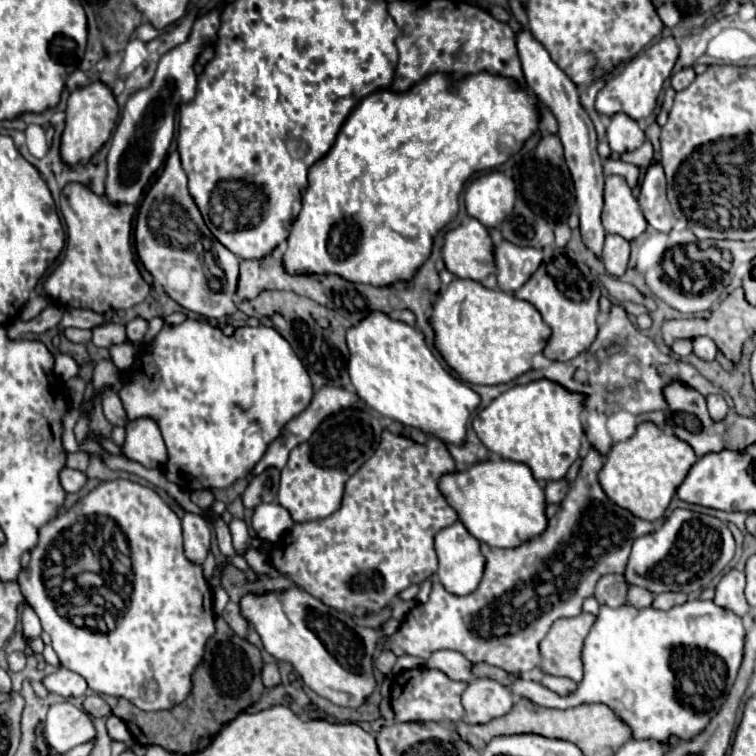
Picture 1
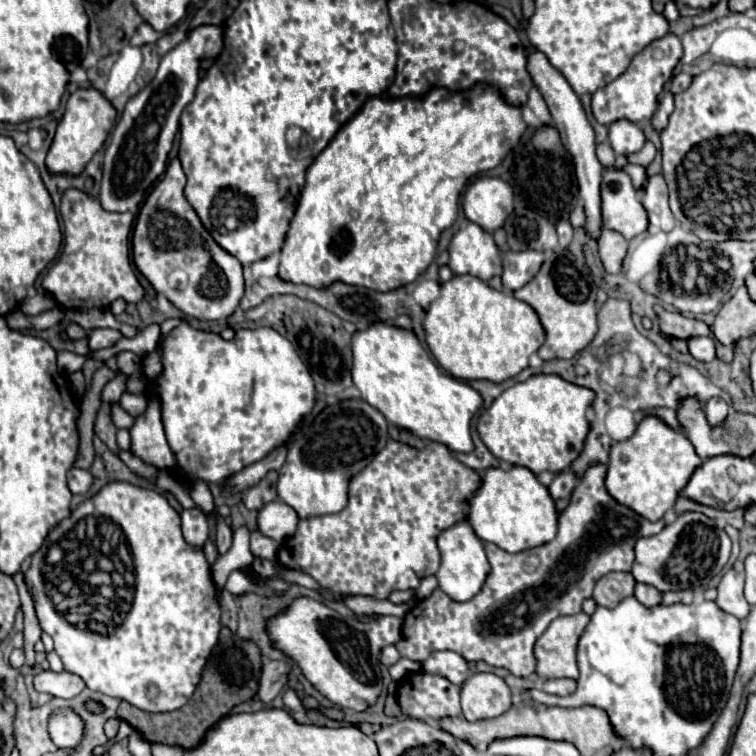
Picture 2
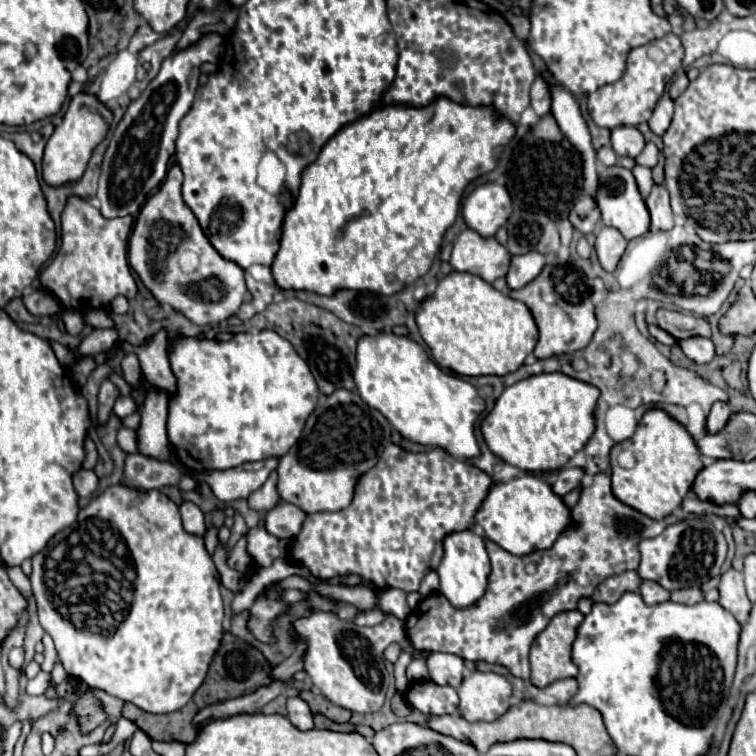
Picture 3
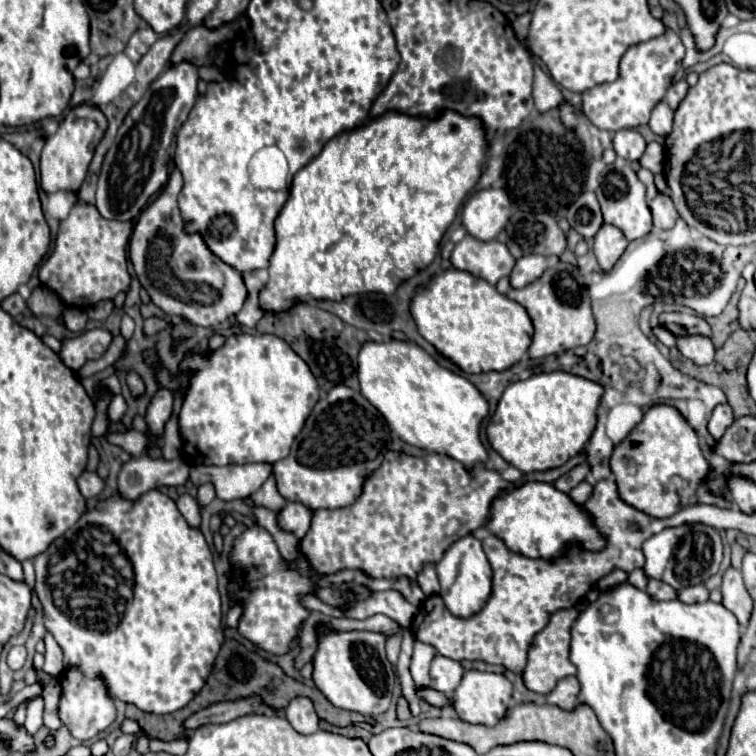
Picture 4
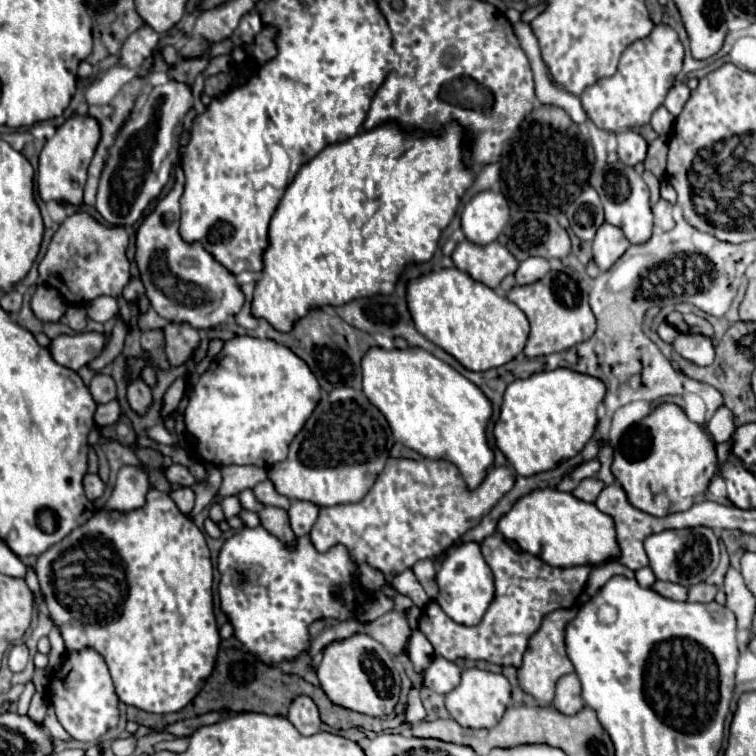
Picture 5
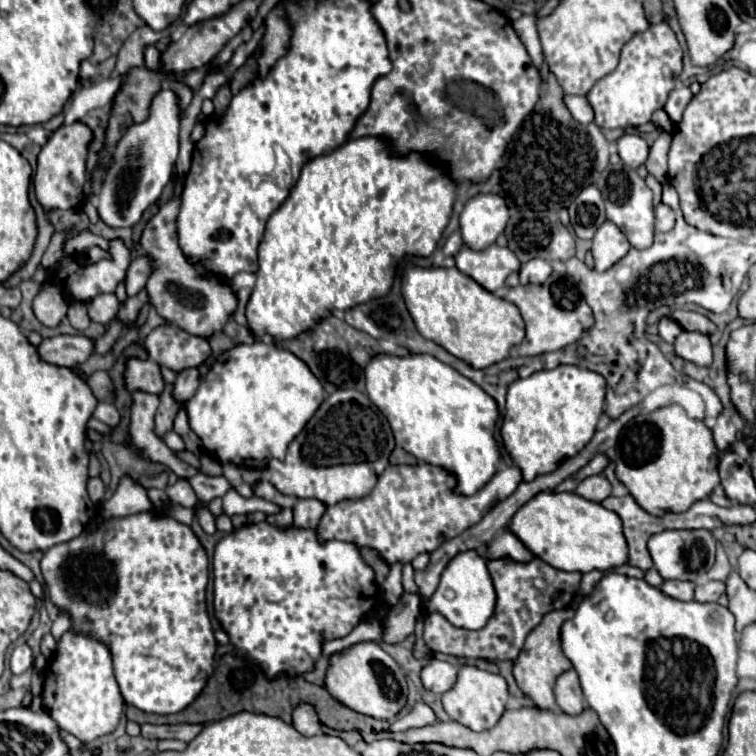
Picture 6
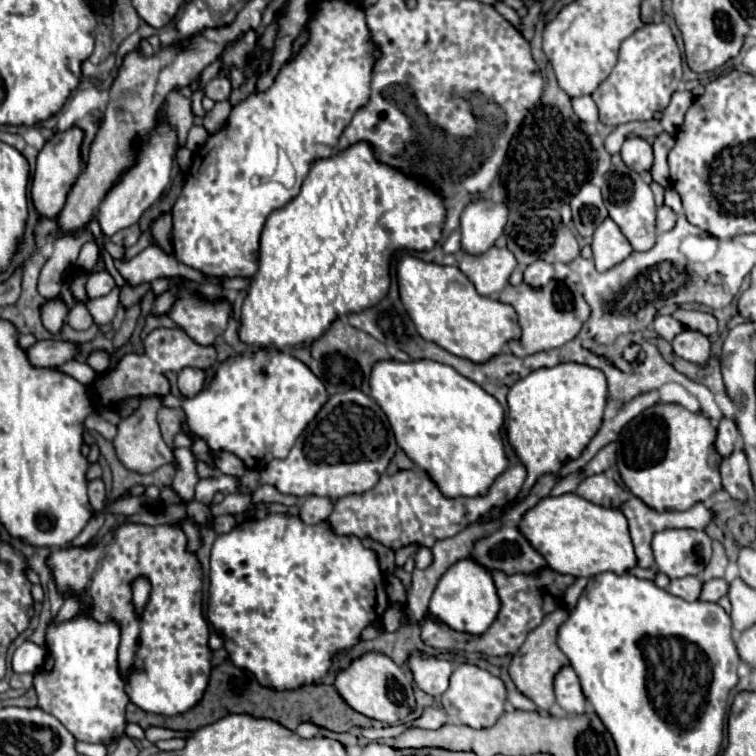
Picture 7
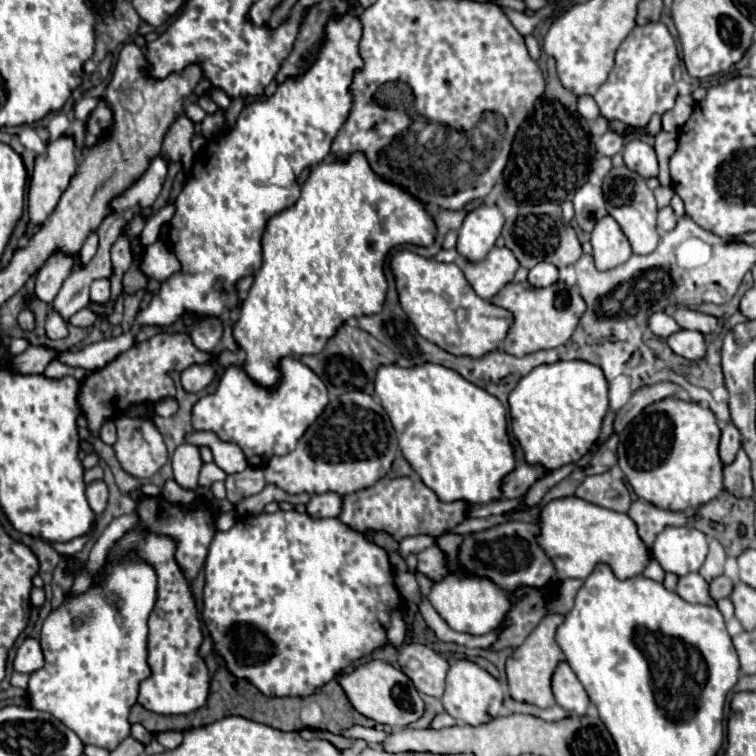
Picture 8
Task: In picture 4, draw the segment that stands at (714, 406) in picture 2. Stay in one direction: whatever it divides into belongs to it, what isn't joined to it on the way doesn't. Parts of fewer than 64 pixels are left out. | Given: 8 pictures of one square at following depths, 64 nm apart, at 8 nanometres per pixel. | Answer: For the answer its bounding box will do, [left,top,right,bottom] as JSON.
[708,404,734,440]

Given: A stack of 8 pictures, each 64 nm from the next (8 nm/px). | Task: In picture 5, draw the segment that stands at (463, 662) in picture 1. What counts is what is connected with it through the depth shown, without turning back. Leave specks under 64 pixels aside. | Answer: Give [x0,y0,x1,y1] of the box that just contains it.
[424,656,460,694]

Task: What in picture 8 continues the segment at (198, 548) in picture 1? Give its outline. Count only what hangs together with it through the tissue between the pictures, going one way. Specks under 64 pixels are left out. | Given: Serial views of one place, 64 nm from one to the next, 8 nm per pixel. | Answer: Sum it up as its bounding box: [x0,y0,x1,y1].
[172,444,202,490]

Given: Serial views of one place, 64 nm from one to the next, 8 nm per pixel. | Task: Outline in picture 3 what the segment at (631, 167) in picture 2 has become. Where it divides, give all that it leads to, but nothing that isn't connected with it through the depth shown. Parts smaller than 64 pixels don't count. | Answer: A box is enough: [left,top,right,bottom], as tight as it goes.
[632,166,654,198]

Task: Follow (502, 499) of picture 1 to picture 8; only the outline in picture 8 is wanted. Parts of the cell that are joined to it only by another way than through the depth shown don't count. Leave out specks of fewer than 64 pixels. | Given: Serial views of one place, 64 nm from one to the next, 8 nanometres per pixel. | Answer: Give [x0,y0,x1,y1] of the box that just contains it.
[536,496,652,578]

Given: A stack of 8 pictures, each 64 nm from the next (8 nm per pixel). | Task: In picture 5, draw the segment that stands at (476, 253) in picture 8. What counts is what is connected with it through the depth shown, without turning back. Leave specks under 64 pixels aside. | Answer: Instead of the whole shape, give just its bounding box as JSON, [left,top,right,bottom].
[462,192,510,244]

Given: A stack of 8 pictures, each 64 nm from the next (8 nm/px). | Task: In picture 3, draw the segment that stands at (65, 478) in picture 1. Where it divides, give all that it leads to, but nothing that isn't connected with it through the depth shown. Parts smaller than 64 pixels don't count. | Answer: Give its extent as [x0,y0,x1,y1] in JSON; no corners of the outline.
[72,470,98,496]

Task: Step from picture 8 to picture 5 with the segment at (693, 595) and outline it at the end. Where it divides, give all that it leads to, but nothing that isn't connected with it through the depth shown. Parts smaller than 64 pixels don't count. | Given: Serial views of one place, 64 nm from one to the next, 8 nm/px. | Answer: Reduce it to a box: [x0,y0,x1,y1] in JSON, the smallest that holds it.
[652,580,686,600]

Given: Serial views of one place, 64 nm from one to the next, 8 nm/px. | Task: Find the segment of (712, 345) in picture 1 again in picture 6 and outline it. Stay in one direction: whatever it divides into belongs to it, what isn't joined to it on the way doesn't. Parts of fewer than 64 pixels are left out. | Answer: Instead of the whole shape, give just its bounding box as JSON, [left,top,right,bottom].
[674,332,712,366]

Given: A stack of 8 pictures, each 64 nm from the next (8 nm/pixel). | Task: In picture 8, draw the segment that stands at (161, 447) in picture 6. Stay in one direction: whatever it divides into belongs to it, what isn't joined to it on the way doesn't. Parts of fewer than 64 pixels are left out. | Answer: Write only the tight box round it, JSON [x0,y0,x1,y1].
[114,416,168,478]

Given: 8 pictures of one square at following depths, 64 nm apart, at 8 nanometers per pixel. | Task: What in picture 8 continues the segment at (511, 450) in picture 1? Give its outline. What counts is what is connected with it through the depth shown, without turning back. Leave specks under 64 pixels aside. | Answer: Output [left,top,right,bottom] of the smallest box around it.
[510,360,608,470]

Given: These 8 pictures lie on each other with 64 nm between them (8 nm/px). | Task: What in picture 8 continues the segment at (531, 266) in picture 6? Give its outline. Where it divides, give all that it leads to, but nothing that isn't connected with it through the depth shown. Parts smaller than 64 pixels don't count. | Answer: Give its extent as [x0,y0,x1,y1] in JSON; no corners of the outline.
[528,262,558,286]

